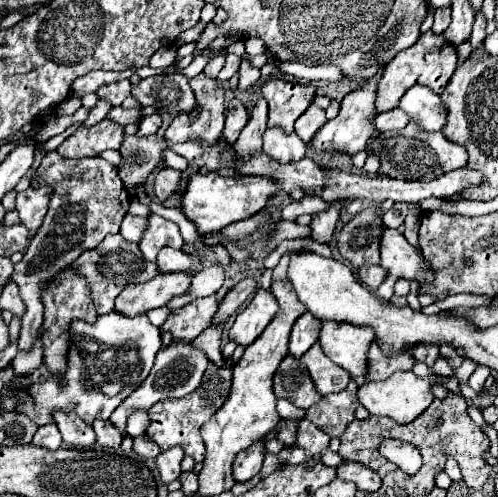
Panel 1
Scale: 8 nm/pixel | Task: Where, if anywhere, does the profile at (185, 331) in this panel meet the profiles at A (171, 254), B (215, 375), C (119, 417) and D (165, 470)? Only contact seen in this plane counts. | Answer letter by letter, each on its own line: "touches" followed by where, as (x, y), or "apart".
A: apart
B: apart
C: touches (182, 340)
D: apart

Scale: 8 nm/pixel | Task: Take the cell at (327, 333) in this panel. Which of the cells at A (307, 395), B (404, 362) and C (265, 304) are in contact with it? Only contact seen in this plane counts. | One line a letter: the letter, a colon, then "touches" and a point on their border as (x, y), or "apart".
A: apart
B: touches (367, 359)
C: apart

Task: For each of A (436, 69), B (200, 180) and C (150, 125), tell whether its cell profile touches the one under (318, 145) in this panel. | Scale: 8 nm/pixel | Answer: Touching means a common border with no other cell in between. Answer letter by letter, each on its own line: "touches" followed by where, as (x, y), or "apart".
A: touches (375, 92)
B: apart
C: apart

